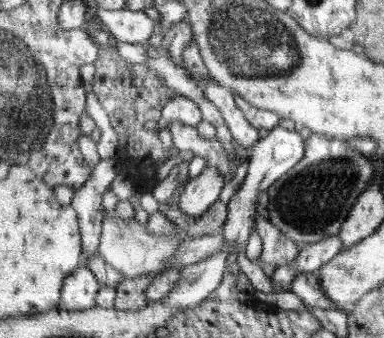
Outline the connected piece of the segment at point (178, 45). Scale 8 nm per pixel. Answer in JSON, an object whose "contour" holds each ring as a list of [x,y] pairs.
{"contour":[[[190,20],[179,22],[174,25],[164,35],[154,35],[148,42],[148,45],[156,46],[157,48],[166,48],[172,56],[172,59],[182,66],[186,73],[191,77],[191,73],[185,67],[185,59],[183,57],[186,46],[194,39],[193,26]]]}

